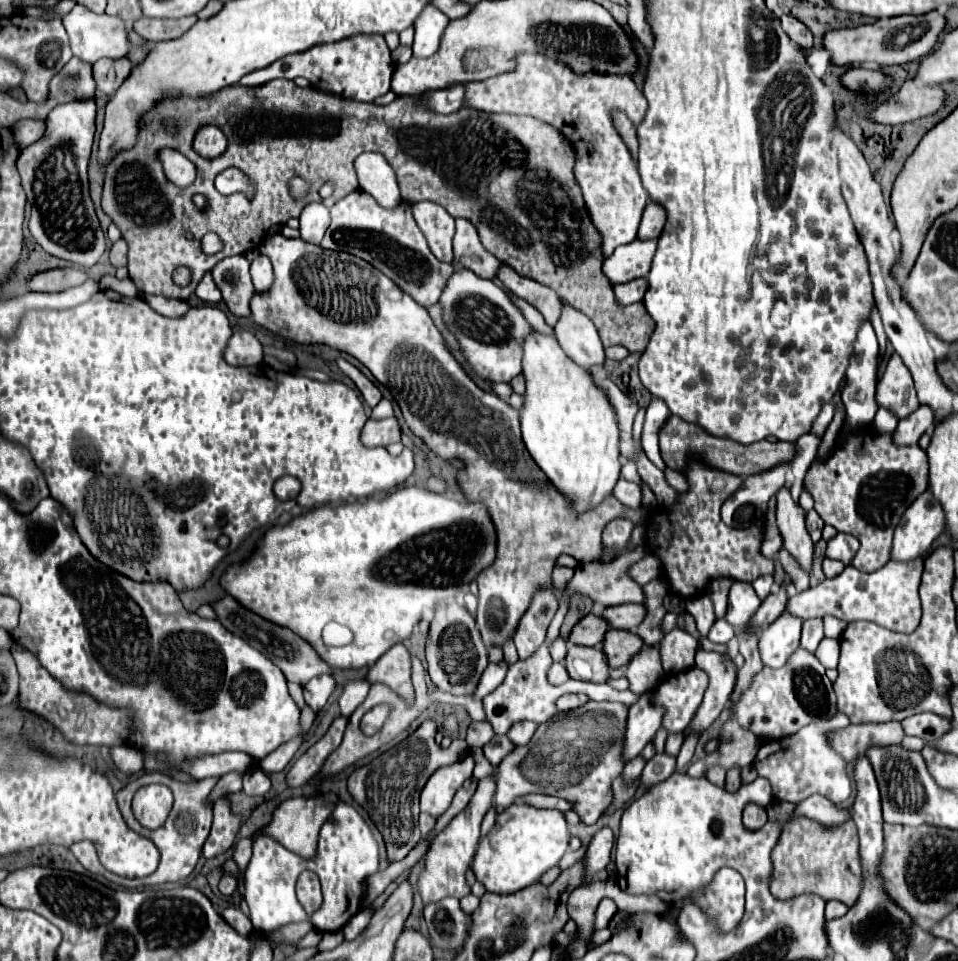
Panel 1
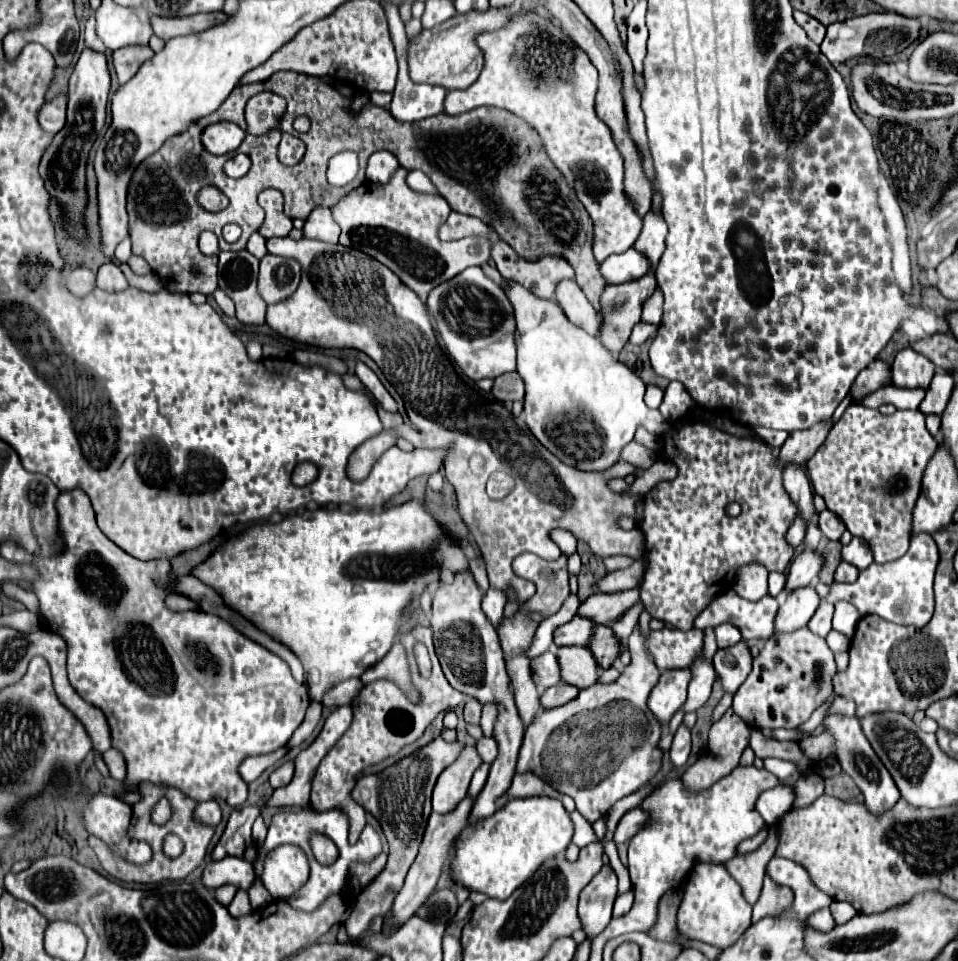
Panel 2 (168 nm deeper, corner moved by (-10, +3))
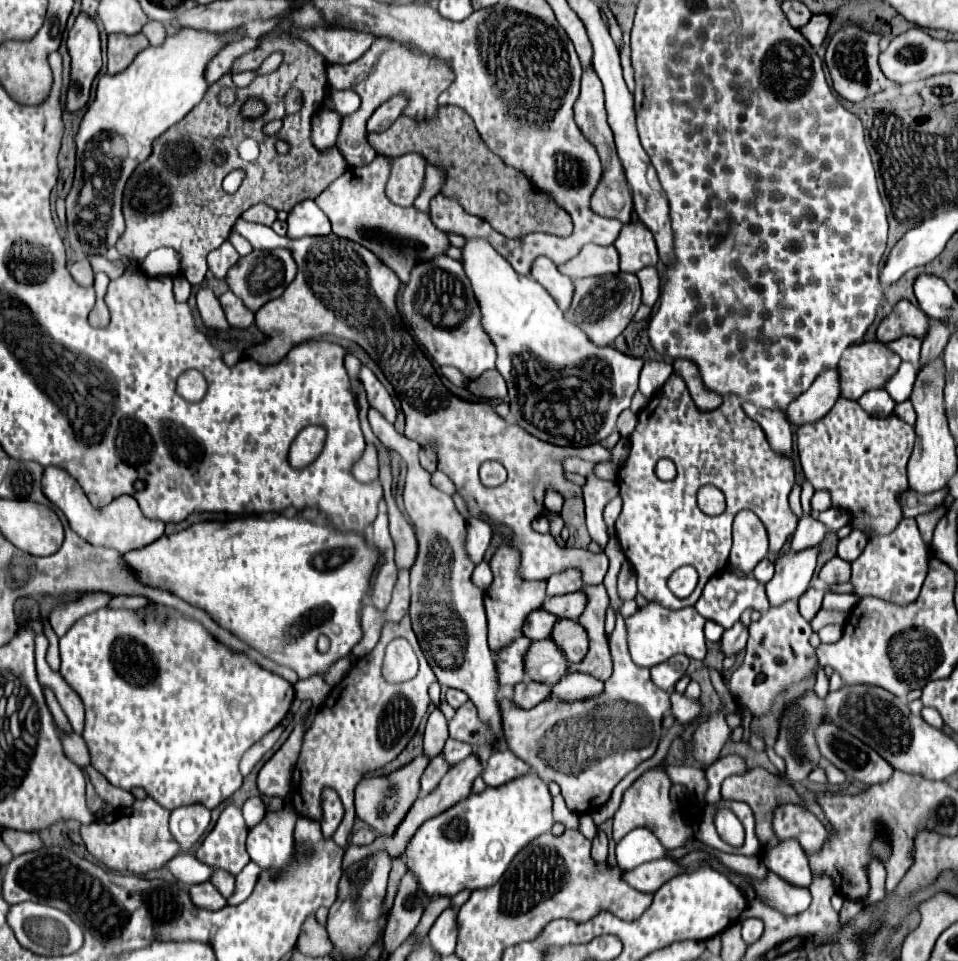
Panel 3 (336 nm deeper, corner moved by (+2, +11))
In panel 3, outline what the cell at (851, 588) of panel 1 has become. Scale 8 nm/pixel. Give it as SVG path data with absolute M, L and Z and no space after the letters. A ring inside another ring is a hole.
M903 518L893 532L869 538L869 544L851 566L851 582L855 586L855 594L861 598L877 596L895 604L913 602L929 572L929 546L923 542L915 518Z

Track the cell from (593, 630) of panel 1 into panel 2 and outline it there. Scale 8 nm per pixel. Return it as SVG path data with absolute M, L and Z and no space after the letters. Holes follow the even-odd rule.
M573 616L571 622L559 626L555 630L555 644L557 646L589 646L589 640L593 638L595 622L583 616Z

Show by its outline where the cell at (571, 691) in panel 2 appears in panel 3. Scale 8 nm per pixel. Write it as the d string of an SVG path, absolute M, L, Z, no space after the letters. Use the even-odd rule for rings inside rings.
M521 682L515 686L515 694L513 694L513 704L529 710L533 706L537 706L539 702L543 702L547 696L551 694L551 688L539 682Z

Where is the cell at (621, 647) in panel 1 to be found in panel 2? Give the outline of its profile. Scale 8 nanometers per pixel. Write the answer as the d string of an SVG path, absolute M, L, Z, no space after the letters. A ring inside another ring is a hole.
M595 626L595 636L589 642L589 648L595 654L601 668L611 668L623 652L623 642L617 640L615 632L609 626Z

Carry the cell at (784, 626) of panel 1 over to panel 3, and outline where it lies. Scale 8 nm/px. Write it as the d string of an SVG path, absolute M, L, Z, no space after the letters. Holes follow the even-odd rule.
M805 548L805 552L787 552L775 560L775 576L767 582L767 598L771 606L801 598L815 572L817 554L819 548Z

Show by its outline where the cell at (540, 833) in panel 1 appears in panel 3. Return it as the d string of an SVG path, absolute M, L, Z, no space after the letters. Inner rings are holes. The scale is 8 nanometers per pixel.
M529 772L529 776L519 776L501 788L485 788L481 794L469 794L441 816L425 820L407 844L403 858L429 898L453 898L465 888L477 890L495 884L513 856L533 838L551 832L553 824L549 788L535 772Z

